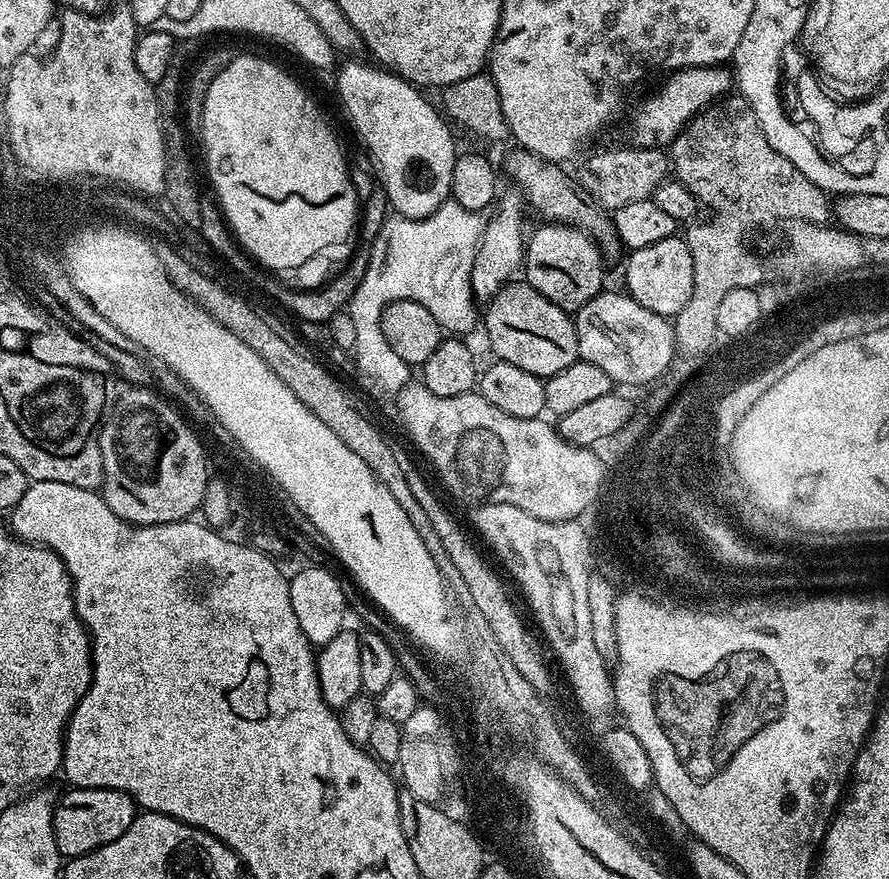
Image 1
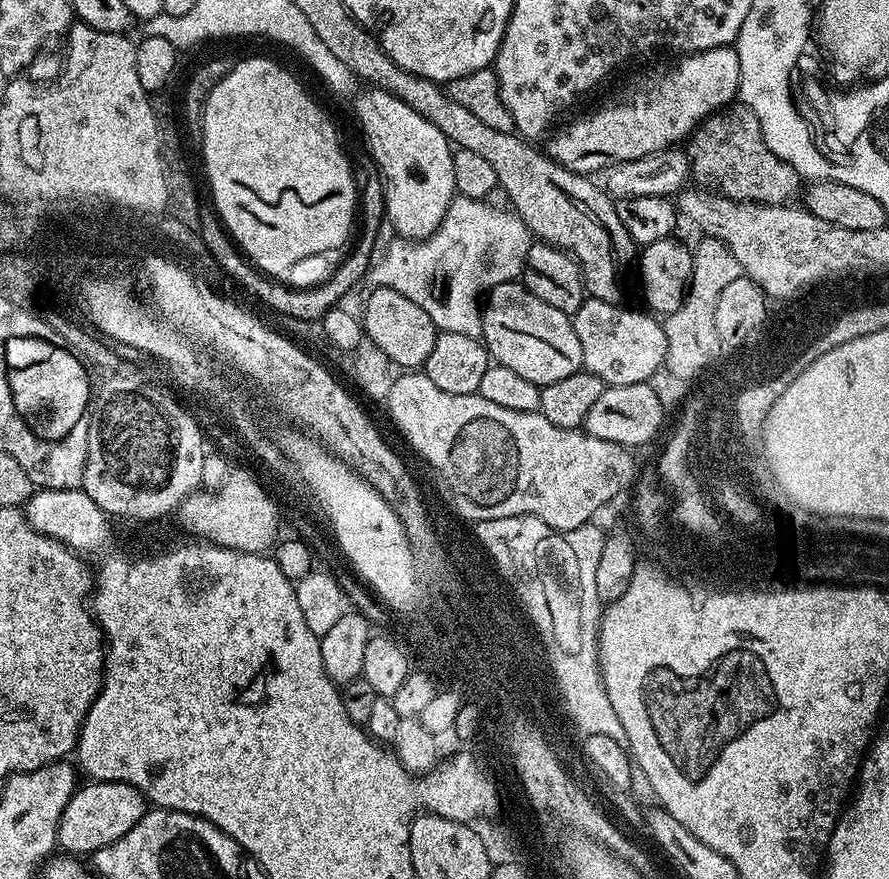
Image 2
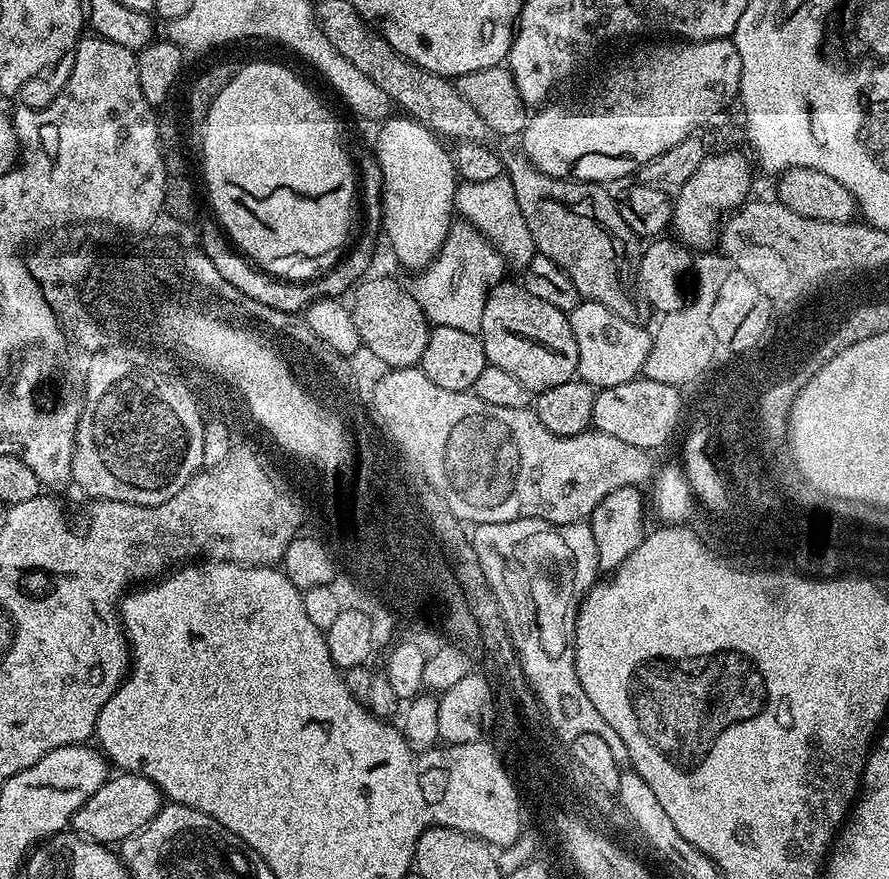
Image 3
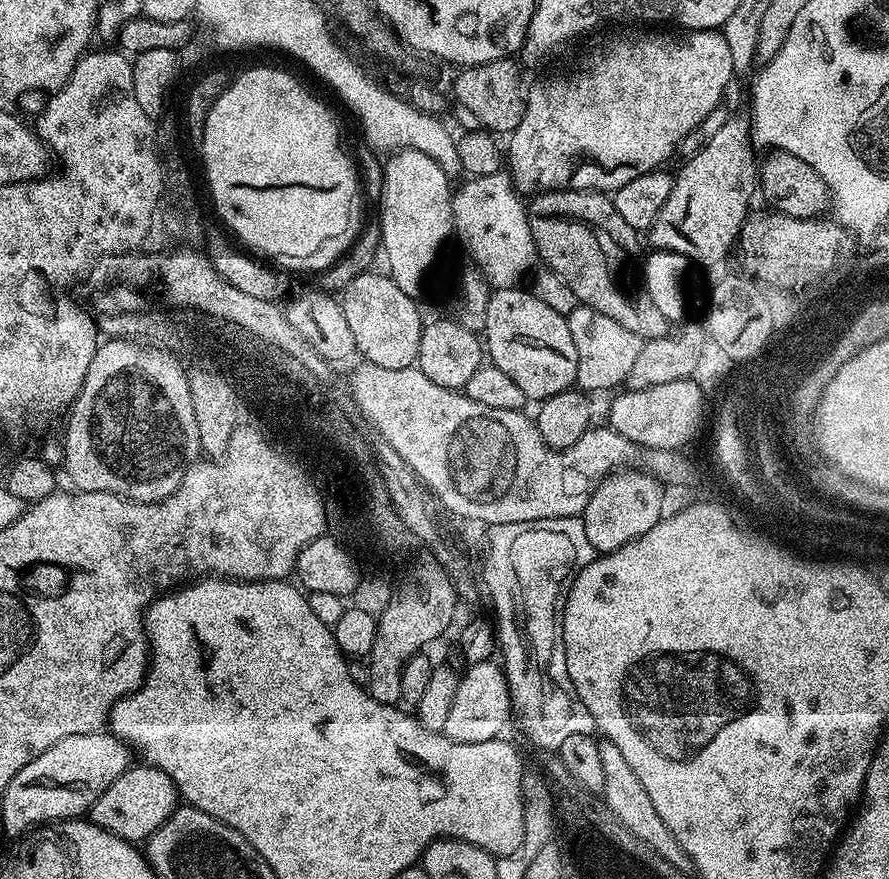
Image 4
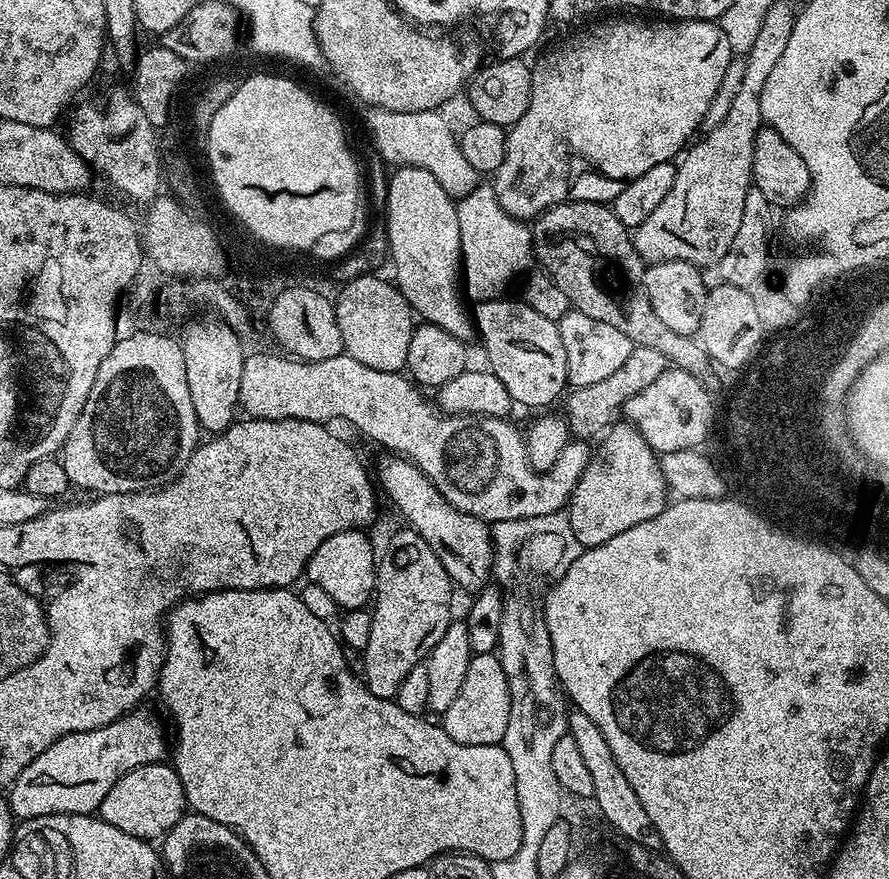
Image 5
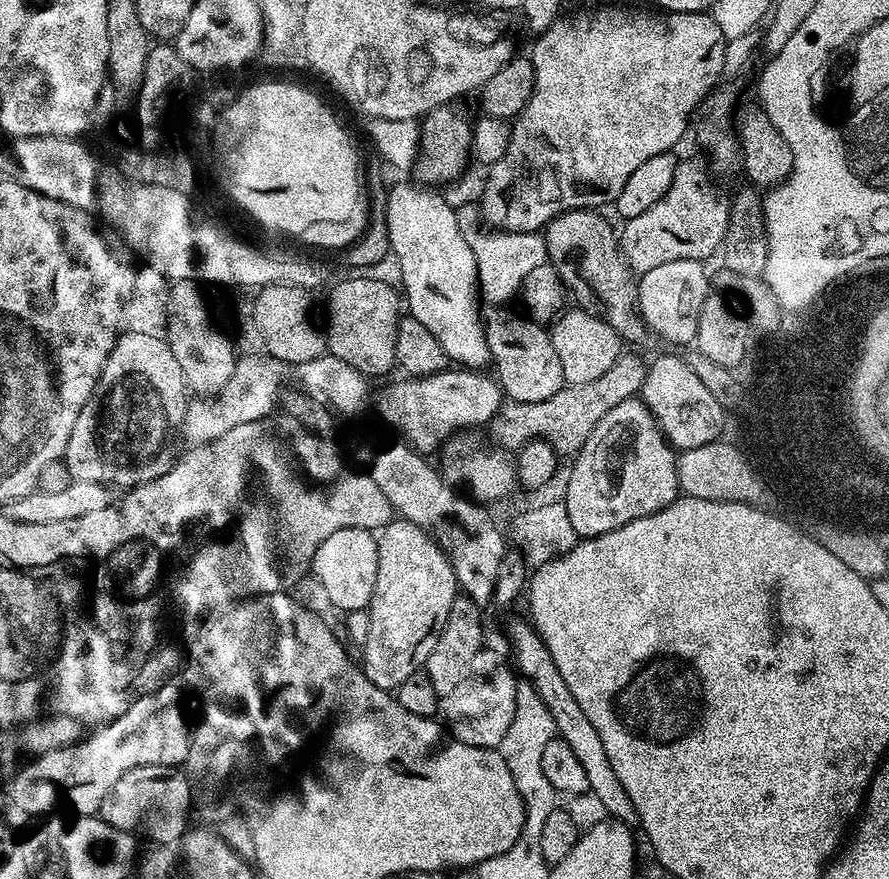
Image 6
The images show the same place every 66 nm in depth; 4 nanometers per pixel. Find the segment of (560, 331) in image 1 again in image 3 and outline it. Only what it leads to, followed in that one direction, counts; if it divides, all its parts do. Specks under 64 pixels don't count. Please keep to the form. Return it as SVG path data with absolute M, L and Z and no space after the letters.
M508 283L495 284L489 290L482 310L479 337L489 364L508 371L533 394L550 390L550 386L562 386L562 382L576 376L578 366L578 342L574 342L566 313L550 306L550 302L542 302L542 298L534 298L523 283Z

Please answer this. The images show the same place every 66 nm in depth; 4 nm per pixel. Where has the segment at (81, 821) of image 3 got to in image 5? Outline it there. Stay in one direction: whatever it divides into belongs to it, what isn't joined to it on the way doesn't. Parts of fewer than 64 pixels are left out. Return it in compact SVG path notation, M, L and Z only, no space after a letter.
M161 762L138 766L118 778L118 782L110 786L110 794L102 798L98 815L110 822L110 826L118 826L118 830L126 830L126 834L134 838L156 842L184 817L185 811L184 791L176 769L171 763Z

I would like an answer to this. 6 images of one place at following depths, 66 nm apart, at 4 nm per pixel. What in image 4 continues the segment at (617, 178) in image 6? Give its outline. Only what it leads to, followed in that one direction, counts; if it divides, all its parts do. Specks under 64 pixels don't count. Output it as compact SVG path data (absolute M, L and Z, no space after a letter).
M713 30L710 32L689 32L671 36L668 32L640 32L637 36L624 36L616 40L604 56L600 56L585 72L577 76L564 76L561 80L544 80L536 84L526 92L524 101L524 113L522 122L518 122L516 129L510 133L506 140L506 171L512 177L512 185L520 194L539 194L542 192L559 192L562 188L573 188L574 190L586 190L587 192L603 192L611 194L616 192L626 182L634 182L647 172L657 171L664 166L668 159L677 155L680 143L686 134L690 134L712 110L719 107L724 100L724 91L732 80L732 68L734 61L730 52L730 46L726 42L723 31Z

